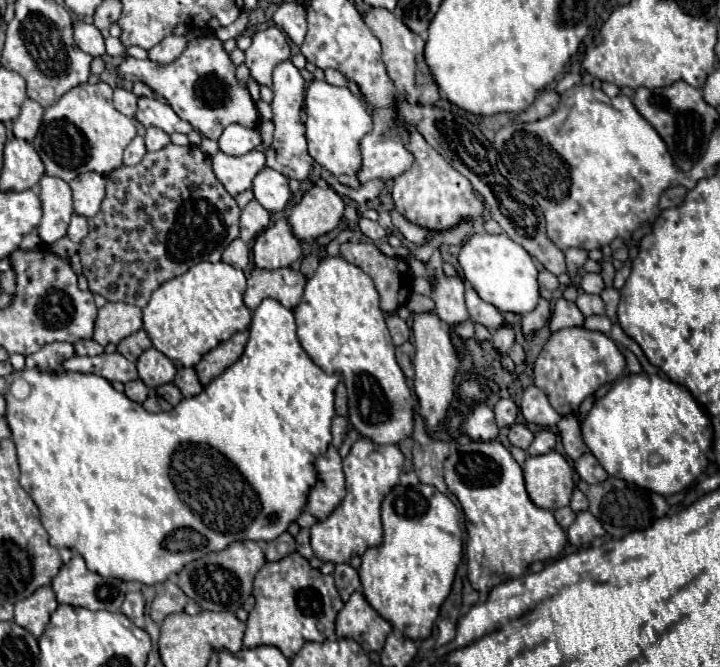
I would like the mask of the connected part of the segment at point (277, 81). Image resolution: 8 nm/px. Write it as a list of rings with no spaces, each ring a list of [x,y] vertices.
[[[282,61],[276,65],[274,73],[272,73],[274,85],[274,101],[272,101],[272,111],[274,111],[274,143],[272,143],[272,151],[276,153],[276,159],[268,159],[270,167],[274,167],[278,173],[304,181],[310,171],[312,171],[312,159],[310,155],[306,155],[306,137],[304,137],[304,125],[298,121],[298,115],[302,111],[304,105],[304,79],[300,75],[300,71],[294,67],[292,61]]]

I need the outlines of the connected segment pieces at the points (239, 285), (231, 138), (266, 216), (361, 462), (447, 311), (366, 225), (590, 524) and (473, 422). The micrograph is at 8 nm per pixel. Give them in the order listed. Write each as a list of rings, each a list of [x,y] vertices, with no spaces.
[[[202,261],[180,277],[162,283],[144,311],[144,331],[152,345],[164,353],[176,367],[194,367],[204,353],[218,343],[228,341],[234,333],[250,327],[252,313],[244,305],[242,295],[246,289],[246,277],[240,269],[218,261]]]
[[[230,125],[224,129],[222,137],[218,139],[220,151],[228,155],[246,155],[262,145],[262,137],[258,129],[246,129],[242,125]]]
[[[252,199],[244,209],[240,217],[240,239],[250,241],[254,239],[260,231],[264,231],[270,223],[270,213],[256,201]]]
[[[360,437],[352,445],[348,457],[344,459],[346,497],[324,521],[310,527],[310,539],[318,559],[330,563],[350,563],[352,555],[362,555],[368,547],[382,543],[380,503],[384,495],[398,485],[402,463],[404,455],[396,445],[376,445],[368,437]]]
[[[440,277],[430,293],[432,301],[436,303],[436,315],[448,323],[462,323],[468,321],[468,311],[464,305],[464,283],[460,277]]]
[[[362,217],[362,219],[360,219],[360,229],[362,229],[362,233],[364,233],[366,237],[370,237],[374,243],[380,243],[380,241],[384,239],[384,229],[380,227],[378,221],[370,221],[370,219]]]
[[[580,511],[568,529],[568,539],[574,547],[586,547],[594,537],[602,537],[604,529],[590,511]]]
[[[484,403],[472,407],[464,423],[464,433],[476,441],[492,441],[498,435],[498,427],[494,423],[494,411]]]

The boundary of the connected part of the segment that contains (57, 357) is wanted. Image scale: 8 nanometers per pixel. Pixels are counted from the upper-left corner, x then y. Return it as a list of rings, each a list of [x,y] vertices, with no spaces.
[[[48,343],[36,353],[26,357],[26,367],[46,367],[54,371],[72,355],[74,355],[74,347],[70,343]]]

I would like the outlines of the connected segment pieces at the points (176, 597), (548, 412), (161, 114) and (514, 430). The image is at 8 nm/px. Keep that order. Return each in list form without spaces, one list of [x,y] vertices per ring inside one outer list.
[[[172,579],[164,581],[156,599],[152,601],[152,619],[160,625],[164,621],[164,617],[184,611],[186,601],[188,601],[188,597]]]
[[[534,385],[524,391],[520,411],[528,423],[536,423],[542,427],[552,427],[560,421],[560,415],[550,407],[546,395],[542,395],[542,391],[538,391],[538,387]]]
[[[138,97],[138,111],[136,111],[136,119],[144,125],[156,125],[160,129],[164,129],[168,135],[172,133],[184,133],[188,135],[192,131],[190,123],[182,121],[170,105],[164,105],[156,99],[148,99],[148,97]]]
[[[512,425],[510,427],[510,433],[508,433],[508,439],[514,447],[520,447],[520,449],[528,449],[532,439],[534,439],[534,433],[524,427],[524,425]]]

